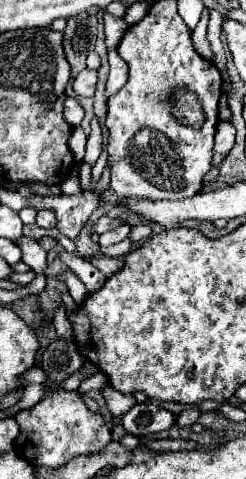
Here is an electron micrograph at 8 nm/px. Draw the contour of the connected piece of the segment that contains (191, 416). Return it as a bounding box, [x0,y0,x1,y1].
[177,410,201,426]

